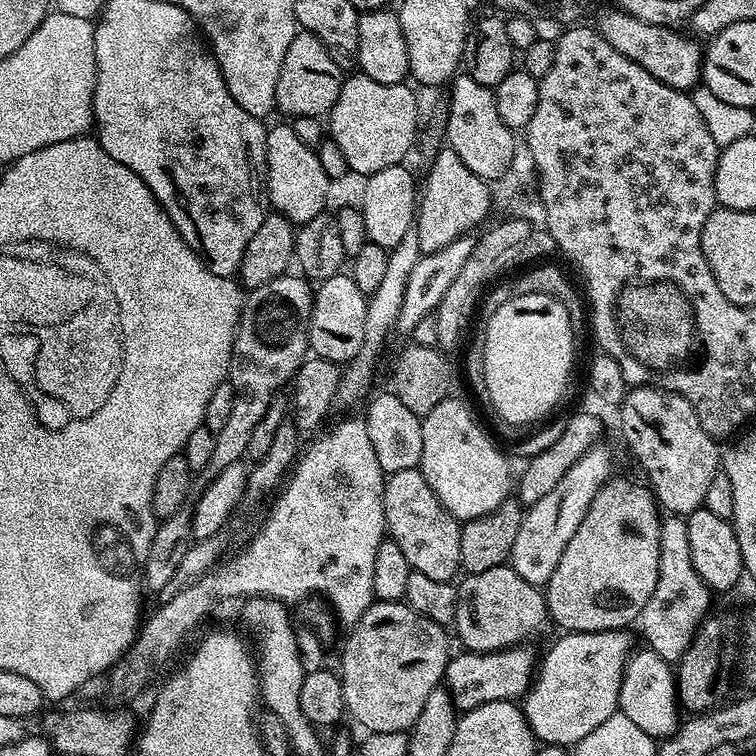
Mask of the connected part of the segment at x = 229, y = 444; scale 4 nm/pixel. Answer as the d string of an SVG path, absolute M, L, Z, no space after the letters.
M292 275L279 276L247 293L228 363L228 380L233 390L230 418L226 426L216 432L214 458L210 458L198 474L201 481L218 478L226 466L239 464L247 457L254 429L278 399L279 392L276 391L289 387L296 371L309 355L308 327L314 288L303 275Z

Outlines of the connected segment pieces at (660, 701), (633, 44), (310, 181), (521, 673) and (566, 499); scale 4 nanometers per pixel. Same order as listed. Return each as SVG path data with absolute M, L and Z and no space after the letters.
M644 646L633 651L628 657L628 664L624 668L624 677L620 687L620 707L618 712L644 730L657 742L665 737L675 735L682 723L681 705L678 703L678 689L673 665L662 659L654 650Z
M609 7L609 12L604 12L600 16L598 30L618 54L630 58L630 62L638 62L642 70L654 74L658 82L666 82L666 86L679 88L681 90L691 90L701 83L702 80L702 48L695 44L695 39L687 40L684 36L679 36L675 27L663 28L654 26L646 22L638 22L630 14L620 11L619 8Z
M291 123L276 124L267 129L266 154L268 170L266 173L266 200L277 213L299 226L310 222L318 213L325 211L330 181L322 162L318 162L315 148L306 146L298 134L294 134Z
M528 646L501 648L498 652L461 651L461 656L453 655L448 661L446 687L461 713L474 710L486 702L499 700L519 701L532 687L534 660Z
M605 446L591 448L565 476L558 481L558 486L550 490L539 502L527 505L522 526L518 526L518 538L514 538L514 550L510 557L510 566L519 577L537 586L547 585L550 574L554 574L558 561L562 558L562 550L570 538L574 538L574 530L582 526L582 518L586 518L586 510L590 502L594 502L594 494L598 494L601 484L613 479L612 452Z

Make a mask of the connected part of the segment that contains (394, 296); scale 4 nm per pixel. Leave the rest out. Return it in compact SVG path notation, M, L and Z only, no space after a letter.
M415 230L408 231L398 242L398 246L394 246L389 251L386 274L382 274L382 282L378 282L378 290L374 290L368 296L366 338L362 342L362 350L358 350L358 354L353 360L348 361L340 374L338 400L341 405L343 403L356 404L360 399L363 401L373 391L372 379L376 376L376 359L379 358L380 351L383 350L384 343L388 340L388 335L394 332L396 328L398 314L402 310L402 298L406 294L406 282L410 282L410 270L414 270L414 266L420 260L421 255L418 246L418 234Z

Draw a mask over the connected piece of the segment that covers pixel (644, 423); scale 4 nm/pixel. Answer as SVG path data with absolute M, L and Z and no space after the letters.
M636 386L624 397L623 404L619 405L620 432L628 443L630 451L636 455L638 463L644 467L656 503L665 513L687 517L694 510L704 506L706 490L716 472L722 468L721 445L706 430L702 430L702 422L698 422L698 414L686 398L677 392L668 392L665 388L651 386Z

